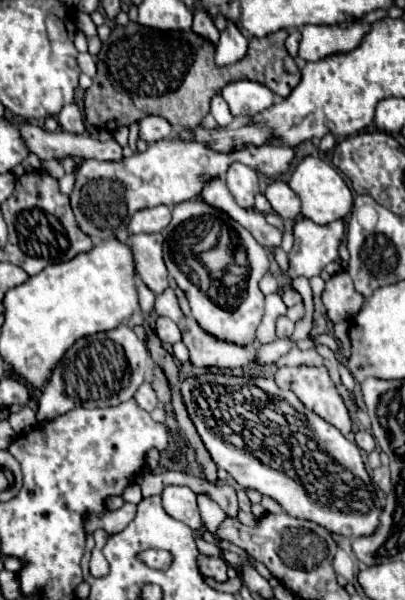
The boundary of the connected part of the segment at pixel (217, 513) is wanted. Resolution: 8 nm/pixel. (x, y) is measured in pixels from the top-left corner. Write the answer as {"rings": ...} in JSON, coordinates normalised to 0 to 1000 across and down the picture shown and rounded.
{"rings":[[[489,823],[489,850],[499,860],[499,873],[514,887],[533,890],[543,873],[558,867],[558,853],[514,827],[514,823]]]}

